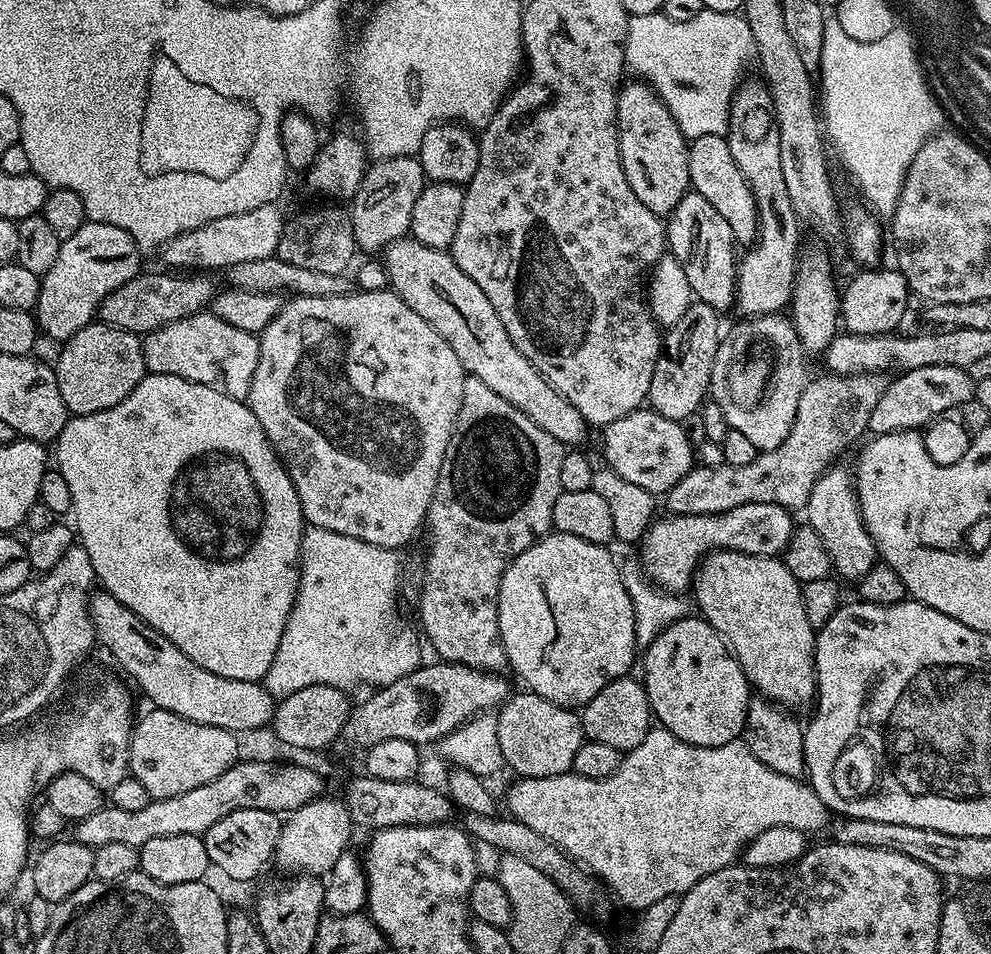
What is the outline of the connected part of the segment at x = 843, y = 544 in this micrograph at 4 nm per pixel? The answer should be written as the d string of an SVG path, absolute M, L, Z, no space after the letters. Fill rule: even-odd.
M840 467L828 468L818 478L818 482L814 482L814 490L810 490L806 509L808 515L806 524L814 530L814 534L818 534L818 538L822 538L822 543L826 545L826 554L830 554L833 573L841 581L855 582L861 580L878 563L878 557L876 543L870 538L860 513L860 497L856 495L853 473L849 469L847 472Z

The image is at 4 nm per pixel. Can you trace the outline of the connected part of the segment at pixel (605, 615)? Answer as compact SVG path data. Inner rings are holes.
M553 531L542 537L534 546L530 546L530 550L518 554L518 558L514 558L514 562L508 566L500 579L498 630L502 634L502 642L508 655L511 671L516 671L528 683L525 685L531 691L537 692L542 698L546 698L563 708L583 709L584 705L590 702L590 698L594 698L594 694L598 694L598 690L602 690L602 686L629 675L633 671L631 669L632 663L635 660L637 663L638 660L638 647L635 640L635 608L621 576L621 565L608 551L609 549L605 545L586 542L582 538L574 538L574 534Z

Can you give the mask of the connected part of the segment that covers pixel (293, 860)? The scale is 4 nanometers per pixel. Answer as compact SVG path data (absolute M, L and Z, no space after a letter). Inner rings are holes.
M325 794L320 796L314 802L287 813L286 819L280 826L280 837L274 857L275 867L285 868L288 871L285 873L288 874L323 877L334 866L334 862L338 862L338 858L342 858L342 854L349 851L351 844L348 843L352 840L352 832L354 833L354 825L350 818L350 810L344 805L343 799L339 795Z

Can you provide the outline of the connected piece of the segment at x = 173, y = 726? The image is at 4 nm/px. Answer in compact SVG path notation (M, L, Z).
M152 708L144 717L135 721L132 729L132 741L128 747L128 767L130 774L150 790L152 799L175 798L178 794L186 794L186 790L195 790L206 782L211 782L222 774L229 766L236 763L241 755L237 733L222 730L218 726L202 726L198 722L190 722L186 718L178 718L178 714L170 714L161 708Z

